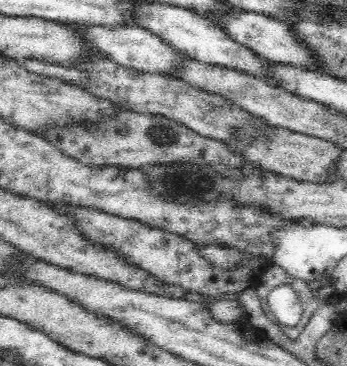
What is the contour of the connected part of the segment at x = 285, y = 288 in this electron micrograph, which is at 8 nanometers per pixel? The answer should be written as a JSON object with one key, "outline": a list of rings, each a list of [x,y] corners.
{"outline":[[[279,283],[268,293],[268,304],[274,317],[283,325],[295,327],[302,316],[303,308],[295,288],[290,283]]]}

